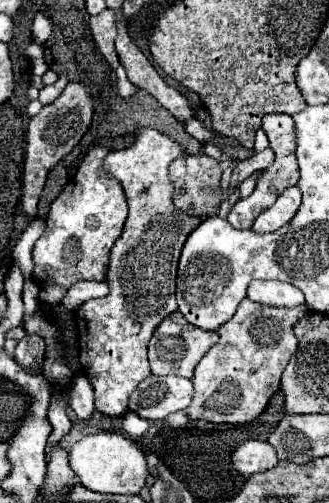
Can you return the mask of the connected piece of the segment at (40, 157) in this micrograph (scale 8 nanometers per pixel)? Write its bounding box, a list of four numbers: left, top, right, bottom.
[22,82,94,216]

